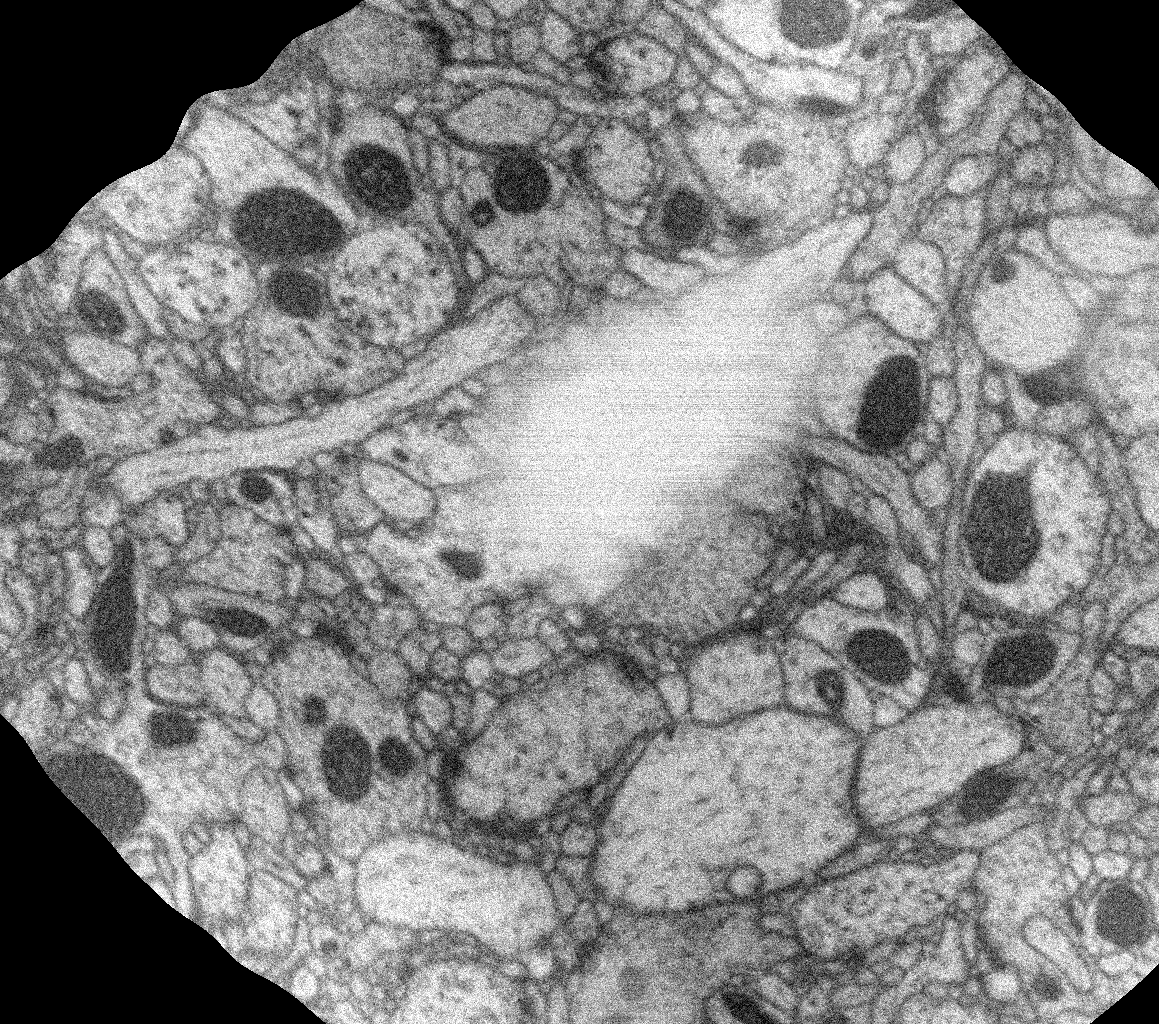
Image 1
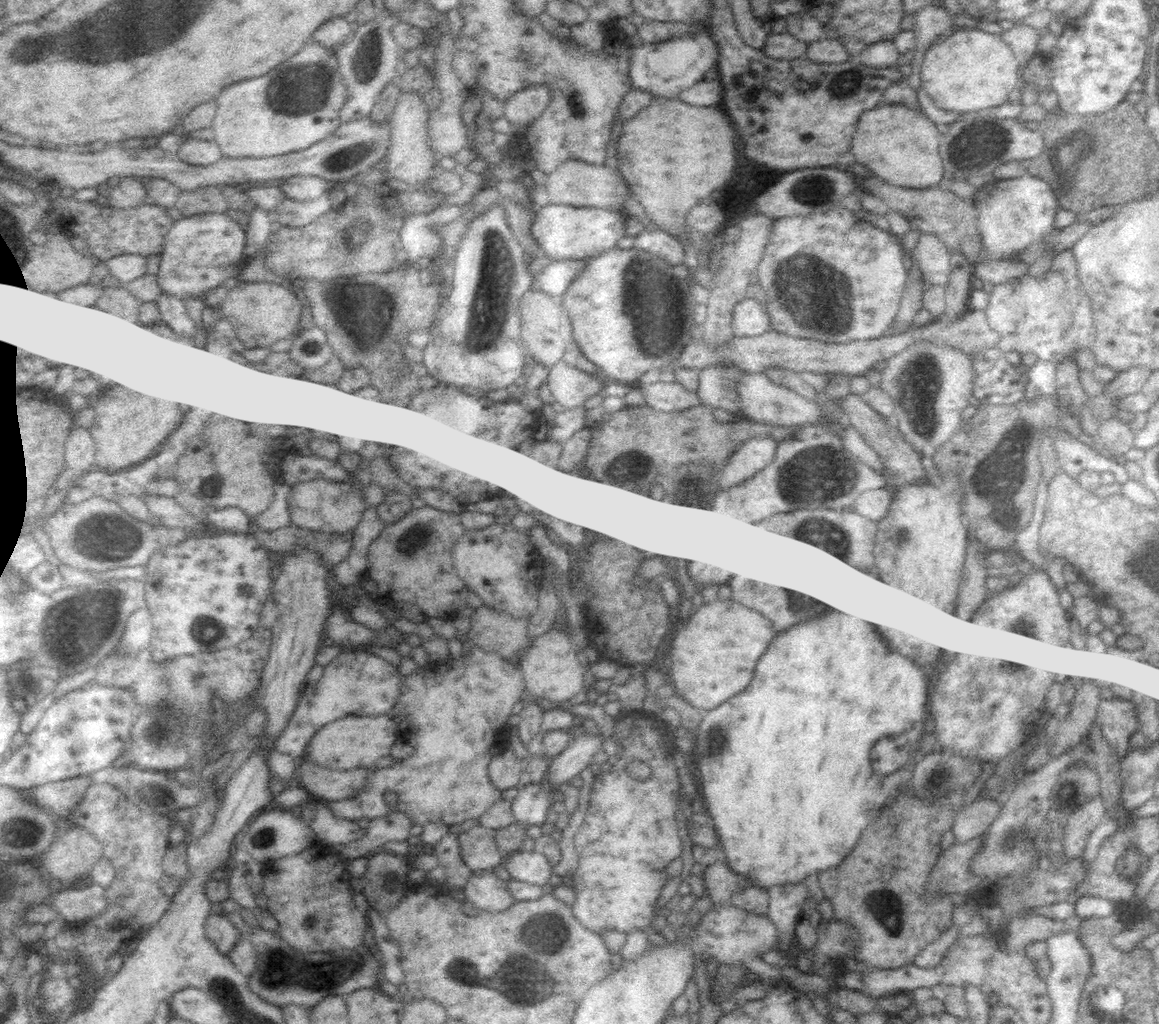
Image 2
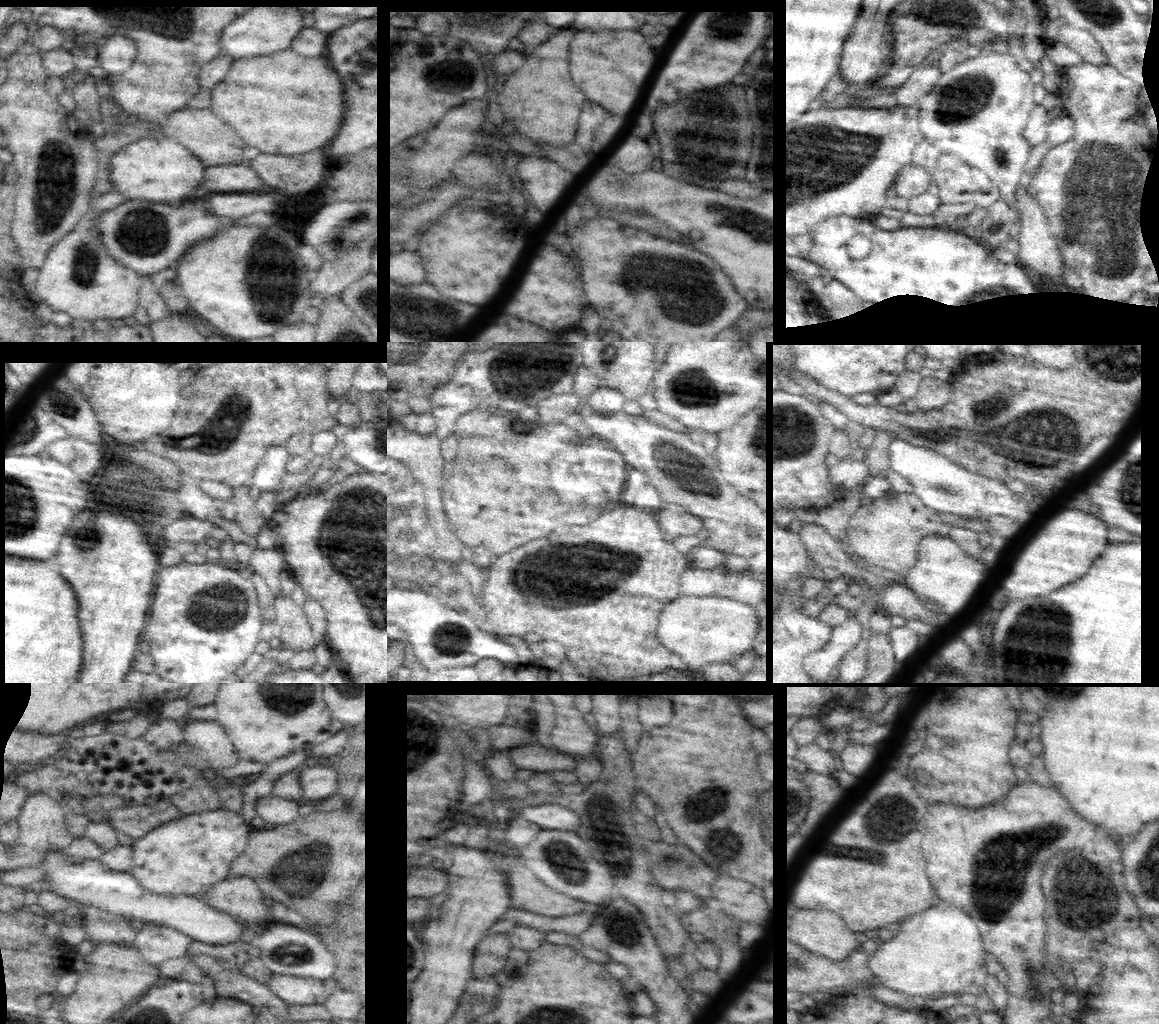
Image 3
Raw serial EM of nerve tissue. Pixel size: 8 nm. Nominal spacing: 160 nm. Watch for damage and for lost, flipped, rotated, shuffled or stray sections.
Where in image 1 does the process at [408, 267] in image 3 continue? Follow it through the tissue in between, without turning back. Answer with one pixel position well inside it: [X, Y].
[932, 486]

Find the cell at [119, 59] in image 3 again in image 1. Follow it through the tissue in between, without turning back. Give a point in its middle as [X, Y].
[963, 177]

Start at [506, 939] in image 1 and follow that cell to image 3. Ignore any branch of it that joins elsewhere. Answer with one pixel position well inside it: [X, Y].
[941, 952]

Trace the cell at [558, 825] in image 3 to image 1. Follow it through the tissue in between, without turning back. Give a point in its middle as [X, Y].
[164, 516]

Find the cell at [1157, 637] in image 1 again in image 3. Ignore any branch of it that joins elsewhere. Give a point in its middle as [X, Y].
[628, 153]

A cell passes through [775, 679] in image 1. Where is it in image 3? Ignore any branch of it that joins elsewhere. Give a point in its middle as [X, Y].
[1036, 554]

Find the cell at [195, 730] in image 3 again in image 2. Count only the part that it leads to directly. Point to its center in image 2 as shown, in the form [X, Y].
[199, 153]

